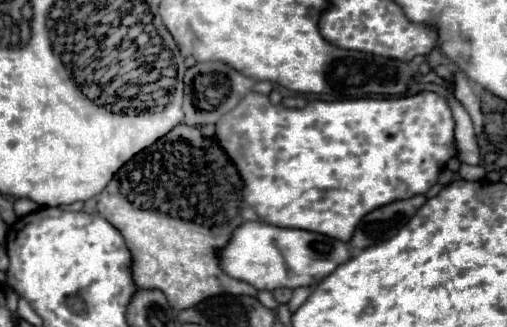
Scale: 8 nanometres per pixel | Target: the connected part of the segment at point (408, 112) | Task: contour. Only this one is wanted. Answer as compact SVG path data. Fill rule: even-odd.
M250 92L216 124L216 138L234 160L244 180L244 200L256 214L282 228L302 228L340 242L350 242L358 222L372 210L394 200L426 194L440 170L456 156L454 118L442 96L418 92L406 98L312 100L306 108L274 106L268 96Z

